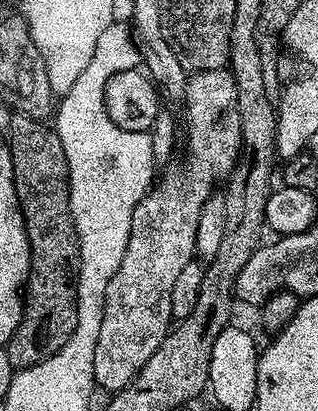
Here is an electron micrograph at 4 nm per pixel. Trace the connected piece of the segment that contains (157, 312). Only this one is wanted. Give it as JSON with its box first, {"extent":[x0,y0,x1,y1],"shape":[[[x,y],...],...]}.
{"extent":[89,68,242,395],"shape":[[[229,68],[209,69],[204,73],[195,73],[187,80],[186,83],[186,99],[184,102],[186,108],[186,166],[178,169],[175,173],[167,172],[167,177],[159,176],[156,184],[144,195],[144,199],[140,199],[140,203],[136,203],[136,211],[132,211],[132,231],[128,235],[128,247],[124,247],[124,259],[120,259],[120,267],[116,267],[116,275],[112,275],[112,283],[108,283],[108,291],[104,299],[104,307],[100,314],[100,327],[94,338],[94,346],[96,347],[96,359],[89,361],[89,365],[94,372],[94,383],[99,390],[107,389],[107,394],[113,395],[119,393],[124,387],[128,387],[128,383],[132,383],[132,379],[136,379],[136,375],[144,367],[144,363],[148,363],[148,359],[152,359],[152,355],[156,355],[156,347],[160,347],[160,343],[164,343],[167,333],[172,328],[172,287],[176,287],[176,279],[180,275],[180,271],[184,271],[184,267],[188,267],[190,261],[195,260],[196,254],[196,227],[200,223],[200,215],[206,200],[215,192],[214,184],[221,182],[229,177],[234,169],[234,165],[238,162],[238,151],[242,148],[242,136],[240,135],[240,111],[236,103],[236,83],[234,77],[230,74]]]}

